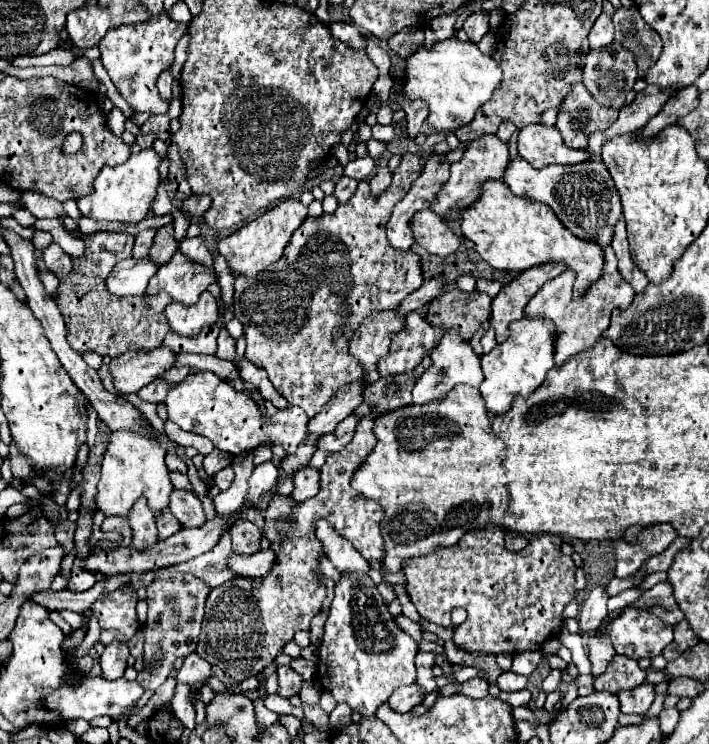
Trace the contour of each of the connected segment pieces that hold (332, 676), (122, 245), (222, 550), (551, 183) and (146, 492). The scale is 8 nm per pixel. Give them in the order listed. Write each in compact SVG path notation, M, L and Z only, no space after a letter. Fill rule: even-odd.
M342 575L318 647L318 681L338 703L348 703L360 717L372 717L400 685L416 681L416 641L404 633L388 611L376 583L368 575Z
M100 231L98 235L88 235L84 237L86 243L86 255L84 259L74 259L74 267L72 273L60 281L58 287L58 309L64 315L66 321L66 329L68 329L68 343L76 353L84 353L84 351L94 351L98 355L108 355L108 357L116 357L116 355L124 355L128 351L150 351L162 345L164 335L168 333L168 323L164 323L164 307L168 303L172 303L172 299L168 299L168 295L158 293L158 295L140 295L140 297L114 297L108 295L106 287L104 287L104 277L108 277L108 271L112 269L112 265L116 265L122 259L128 259L132 255L132 247L134 247L134 235L128 233L112 233L106 235L106 231Z
M224 533L224 537L218 541L218 545L212 551L200 555L196 559L190 559L186 563L178 563L178 565L174 565L174 569L182 571L182 573L192 573L206 585L216 587L216 585L222 585L224 581L236 577L236 573L232 573L232 571L228 571L228 567L224 567L228 553L232 553L230 535Z
M516 157L508 165L504 181L518 197L548 203L556 213L556 217L562 221L562 225L570 229L576 237L592 241L600 247L612 243L614 227L622 219L622 207L620 207L620 195L614 187L614 179L602 161L590 159L580 165L578 163L568 167L552 165L544 169L534 169L530 163L524 163L524 159Z
M124 431L112 433L110 445L108 445L108 449L104 453L104 461L102 461L100 483L98 483L98 493L96 493L96 509L100 513L104 513L104 517L128 517L132 505L140 497L146 497L148 507L152 507L154 515L162 515L168 509L168 495L174 489L170 479L168 479L168 467L164 463L164 455L166 453L162 451L162 447L158 447L148 437L142 437L138 433L124 433Z

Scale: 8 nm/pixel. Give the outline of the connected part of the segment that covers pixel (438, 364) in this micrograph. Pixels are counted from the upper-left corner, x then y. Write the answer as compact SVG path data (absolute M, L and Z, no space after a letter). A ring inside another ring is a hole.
M450 331L448 335L442 335L442 339L436 345L436 349L430 353L430 359L432 359L432 367L428 371L424 371L424 375L416 381L416 385L412 389L412 395L414 395L414 401L416 403L432 403L432 401L438 401L446 393L450 393L456 385L480 387L480 383L482 383L480 357L454 331Z

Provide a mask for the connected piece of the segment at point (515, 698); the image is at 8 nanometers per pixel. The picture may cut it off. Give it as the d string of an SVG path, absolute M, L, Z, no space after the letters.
M528 689L512 691L512 693L504 693L504 691L502 691L498 697L500 697L500 699L504 699L504 701L508 701L510 705L518 707L518 705L526 705L526 703L530 701L530 691L528 691Z

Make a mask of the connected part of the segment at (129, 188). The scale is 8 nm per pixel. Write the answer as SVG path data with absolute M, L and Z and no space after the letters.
M144 149L138 155L130 155L130 159L122 165L104 167L96 177L94 191L78 199L78 209L82 211L84 217L96 221L118 221L128 225L140 223L156 197L156 187L160 183L158 165L160 157L154 153L154 149Z

